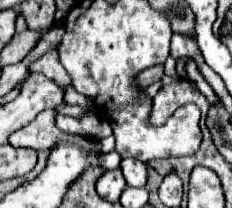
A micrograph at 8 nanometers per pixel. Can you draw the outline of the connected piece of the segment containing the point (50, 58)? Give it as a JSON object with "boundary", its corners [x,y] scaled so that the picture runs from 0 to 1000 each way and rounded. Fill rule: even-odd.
{"boundary":[[[207,236],[172,284],[155,284],[147,303],[129,303],[129,341],[198,361],[198,370],[224,380],[267,438],[284,438],[284,428],[310,409],[302,361],[284,351],[284,332],[267,322],[267,303],[250,293],[250,236]]]}

